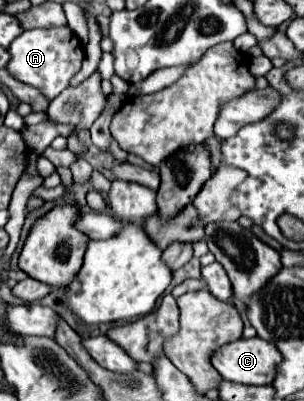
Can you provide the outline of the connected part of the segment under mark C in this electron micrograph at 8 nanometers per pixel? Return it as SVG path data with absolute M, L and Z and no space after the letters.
M259 337L237 339L213 355L213 365L221 377L243 385L271 385L279 363L277 345Z

